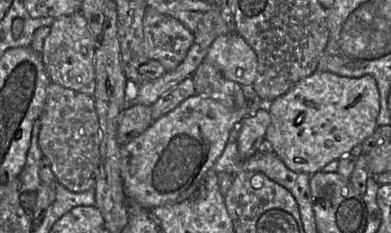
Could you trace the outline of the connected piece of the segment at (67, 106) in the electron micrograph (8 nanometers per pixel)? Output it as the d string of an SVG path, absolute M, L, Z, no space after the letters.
M51 82L39 119L38 144L52 167L56 182L72 192L94 189L99 171L101 131L92 96Z

